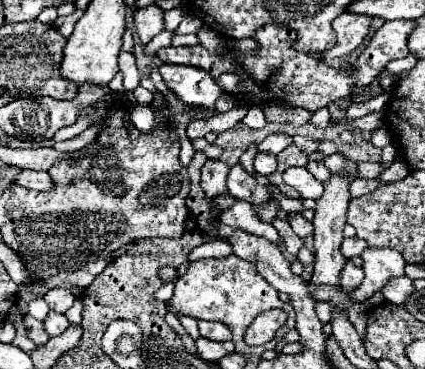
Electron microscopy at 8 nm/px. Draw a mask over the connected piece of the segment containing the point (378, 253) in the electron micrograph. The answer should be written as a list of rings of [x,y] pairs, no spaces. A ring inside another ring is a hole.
[[[369,246],[367,250],[363,250],[361,258],[363,258],[365,280],[355,290],[355,302],[363,302],[363,300],[371,298],[371,294],[377,292],[379,288],[383,288],[389,278],[403,276],[405,260],[397,250]]]

